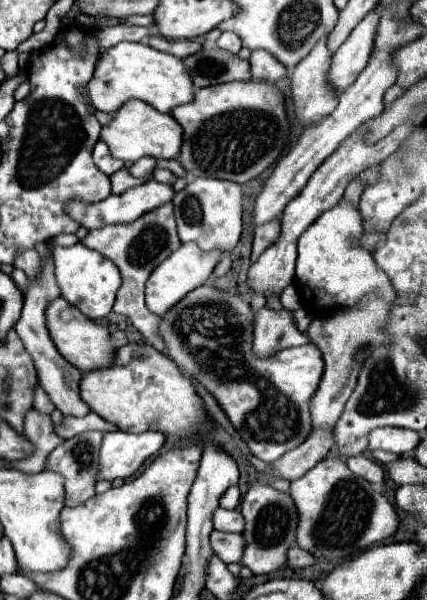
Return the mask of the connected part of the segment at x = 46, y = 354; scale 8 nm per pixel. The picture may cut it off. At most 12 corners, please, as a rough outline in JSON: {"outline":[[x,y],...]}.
{"outline":[[52,258],[30,280],[16,332],[62,412],[84,416],[80,372],[50,340],[44,308],[60,296]]}

